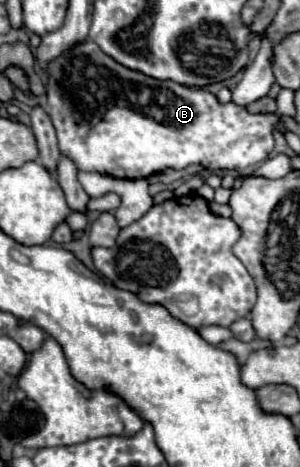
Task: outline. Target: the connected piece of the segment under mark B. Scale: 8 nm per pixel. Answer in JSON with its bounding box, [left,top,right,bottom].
[45,40,277,178]

